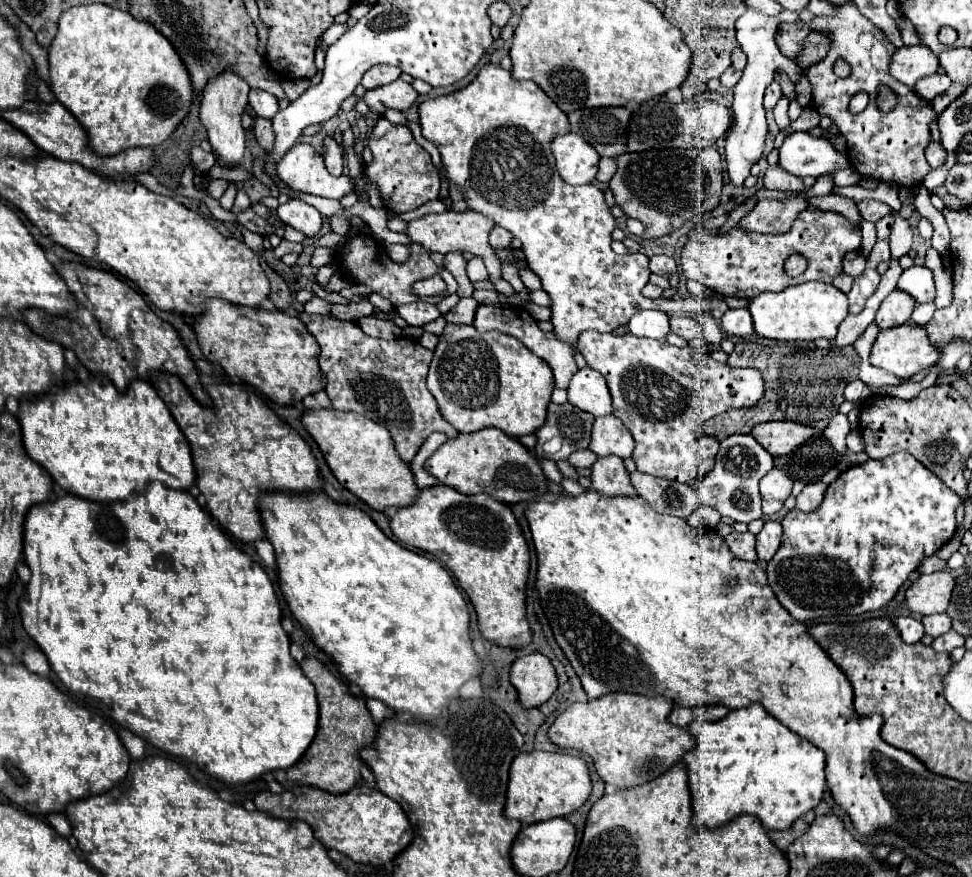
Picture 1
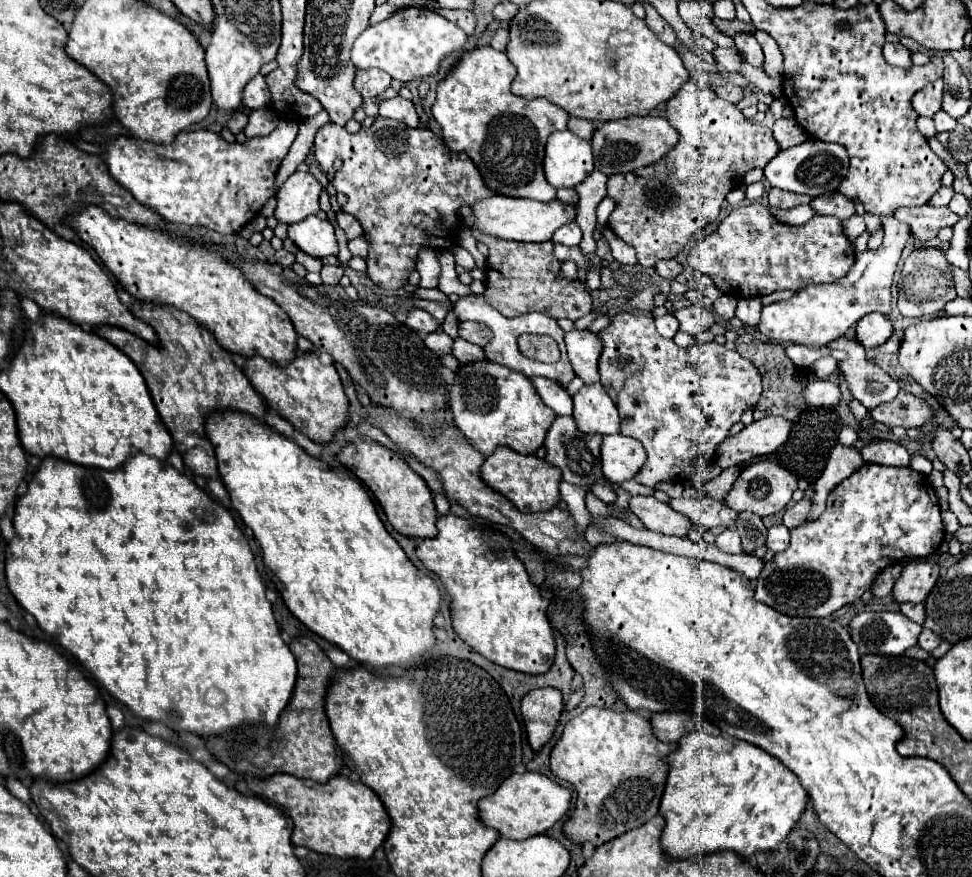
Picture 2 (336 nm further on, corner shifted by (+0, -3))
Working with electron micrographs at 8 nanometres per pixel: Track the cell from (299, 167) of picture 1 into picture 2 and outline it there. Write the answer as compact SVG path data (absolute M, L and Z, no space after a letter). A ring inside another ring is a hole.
M297 170L277 190L275 218L285 224L299 222L319 210L319 194L323 192L321 182L311 174Z

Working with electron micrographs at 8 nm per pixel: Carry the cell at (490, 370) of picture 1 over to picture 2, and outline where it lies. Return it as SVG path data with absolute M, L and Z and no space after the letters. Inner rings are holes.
M487 358L461 364L455 374L455 384L449 390L453 422L483 456L493 454L497 446L509 446L521 454L533 454L543 444L555 412L543 404L529 376Z

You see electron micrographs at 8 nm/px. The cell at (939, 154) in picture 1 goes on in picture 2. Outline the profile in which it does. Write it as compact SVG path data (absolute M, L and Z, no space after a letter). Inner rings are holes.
M919 118L917 120L917 128L919 128L919 132L925 136L925 138L935 138L939 132L935 130L935 126L933 126L933 120L931 118Z

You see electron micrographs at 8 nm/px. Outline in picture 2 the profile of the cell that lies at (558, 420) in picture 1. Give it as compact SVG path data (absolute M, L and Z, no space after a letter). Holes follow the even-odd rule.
M555 416L547 436L545 436L545 448L547 456L545 460L557 466L563 472L563 478L571 484L589 484L595 478L601 476L601 458L599 458L599 446L603 436L601 434L583 434L571 416Z

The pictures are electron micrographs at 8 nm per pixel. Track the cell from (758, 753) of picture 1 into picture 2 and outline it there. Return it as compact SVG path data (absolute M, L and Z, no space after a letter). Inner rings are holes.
M691 732L679 740L679 750L673 752L667 762L669 776L659 810L667 822L661 846L671 858L689 858L717 850L735 850L751 858L757 850L769 850L777 846L777 842L783 842L805 812L809 794L797 776L759 746L749 746L749 742L741 742L739 738Z

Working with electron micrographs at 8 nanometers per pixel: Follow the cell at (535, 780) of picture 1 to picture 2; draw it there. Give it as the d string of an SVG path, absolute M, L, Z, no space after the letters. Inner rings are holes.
M523 772L511 774L491 796L481 798L479 816L481 820L495 828L501 836L511 840L525 840L533 834L545 834L557 820L561 820L571 806L571 792L545 774Z

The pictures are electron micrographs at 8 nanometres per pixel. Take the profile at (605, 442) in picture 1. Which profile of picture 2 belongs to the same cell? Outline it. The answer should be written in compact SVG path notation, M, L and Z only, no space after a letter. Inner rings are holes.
M607 434L601 444L603 476L617 484L629 480L645 462L645 450L641 442L623 434Z

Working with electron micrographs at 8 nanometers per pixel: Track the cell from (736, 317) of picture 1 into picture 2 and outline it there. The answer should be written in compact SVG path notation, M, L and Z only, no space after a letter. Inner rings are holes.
M741 298L737 302L735 316L749 328L755 328L759 324L761 316L761 300L759 298Z

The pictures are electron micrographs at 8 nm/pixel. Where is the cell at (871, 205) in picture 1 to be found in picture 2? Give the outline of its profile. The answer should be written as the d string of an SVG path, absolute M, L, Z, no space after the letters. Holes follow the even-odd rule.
M833 192L833 194L821 194L817 198L811 200L809 204L817 214L821 216L835 216L835 218L851 218L855 214L855 206L849 198L845 198L843 194L839 192Z

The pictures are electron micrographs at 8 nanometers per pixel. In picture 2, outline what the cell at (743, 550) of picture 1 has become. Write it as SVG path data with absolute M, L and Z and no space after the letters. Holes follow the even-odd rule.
M733 528L723 530L723 532L717 536L715 544L717 544L719 550L723 550L723 552L727 552L727 554L741 554L741 552L743 552L741 538L739 538L739 534L737 534Z

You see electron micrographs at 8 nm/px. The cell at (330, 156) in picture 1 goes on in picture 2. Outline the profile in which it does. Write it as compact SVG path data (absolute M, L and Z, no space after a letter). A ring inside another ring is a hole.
M375 118L369 130L361 128L357 134L349 134L343 126L337 124L325 124L315 134L315 158L325 172L333 168L333 162L337 158L343 160L343 166L333 176L333 186L337 192L343 192L347 196L345 212L353 214L361 222L365 238L371 244L367 256L367 276L385 290L397 290L407 284L407 276L415 270L419 248L429 246L437 252L443 252L455 246L457 210L463 202L471 206L481 198L493 196L465 152L449 152L443 140L431 130L409 128L397 120Z

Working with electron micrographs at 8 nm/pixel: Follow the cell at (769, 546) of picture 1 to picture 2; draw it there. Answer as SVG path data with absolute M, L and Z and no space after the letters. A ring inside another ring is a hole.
M783 524L771 526L769 534L767 534L767 548L777 554L777 552L785 550L787 546L789 546L789 528L785 528Z

